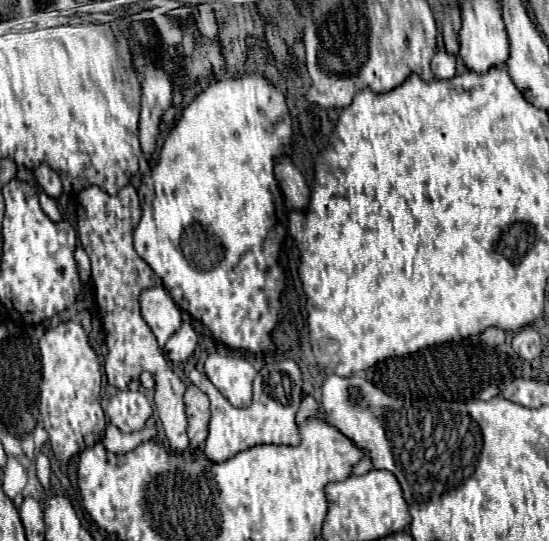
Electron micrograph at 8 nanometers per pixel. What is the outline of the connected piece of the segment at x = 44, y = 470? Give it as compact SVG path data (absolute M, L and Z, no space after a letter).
M45 454L37 456L37 476L39 482L43 484L43 488L49 492L49 476L51 476L51 466L49 466L49 458Z

